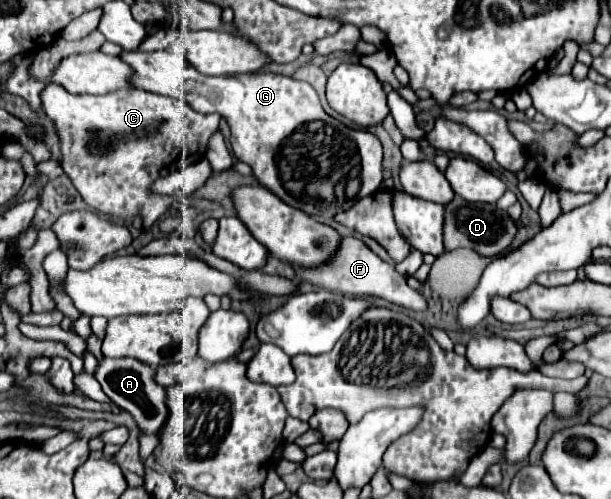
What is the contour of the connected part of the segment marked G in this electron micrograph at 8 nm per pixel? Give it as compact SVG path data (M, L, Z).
M122 52L120 58L132 68L130 86L146 92L186 100L196 112L218 112L232 130L234 156L248 164L262 186L272 190L282 202L314 218L334 218L350 210L358 200L374 194L382 182L382 144L374 134L352 130L334 120L320 106L316 90L300 80L270 72L238 74L232 78L212 78L196 72L194 66L178 66L176 54L170 52Z

